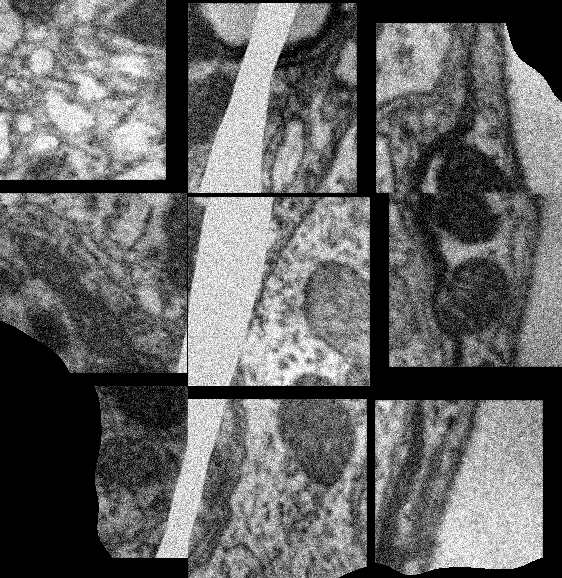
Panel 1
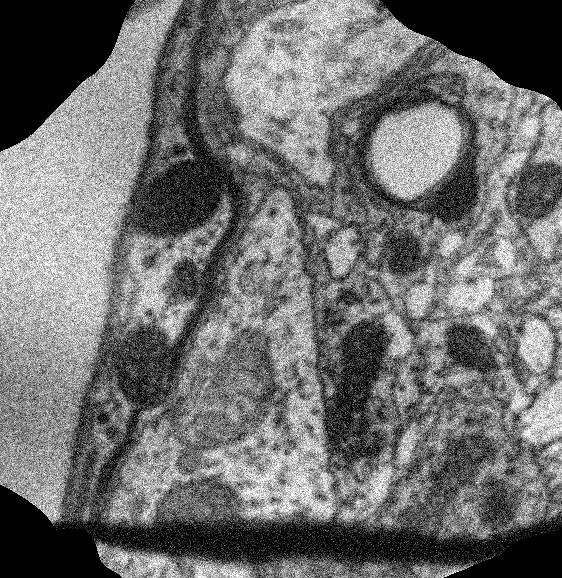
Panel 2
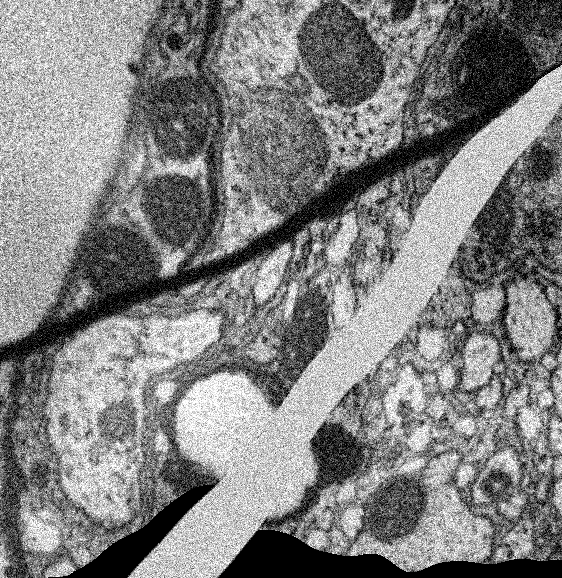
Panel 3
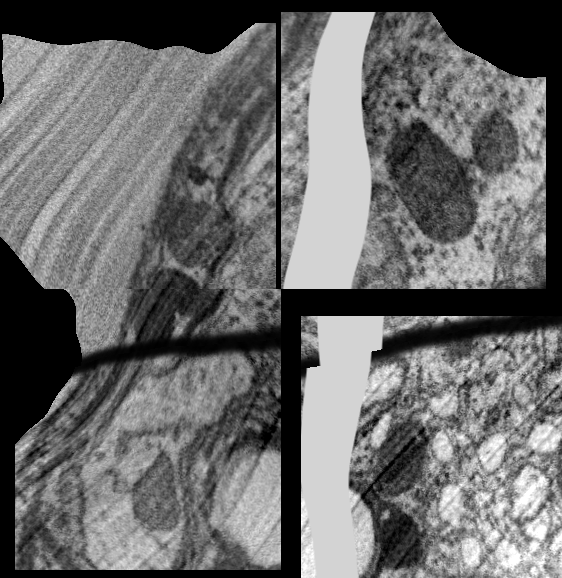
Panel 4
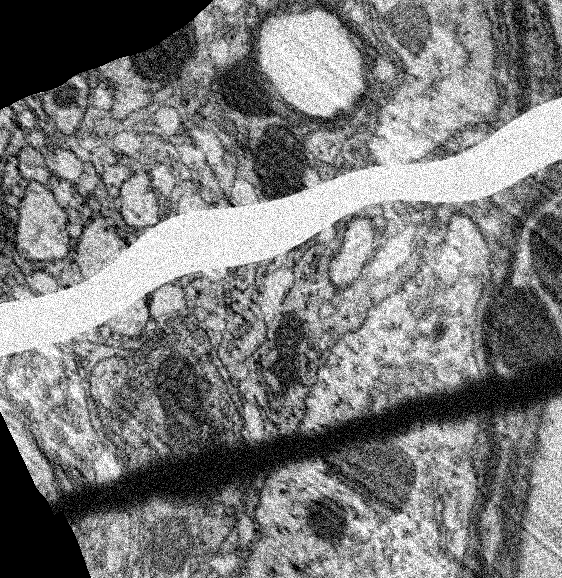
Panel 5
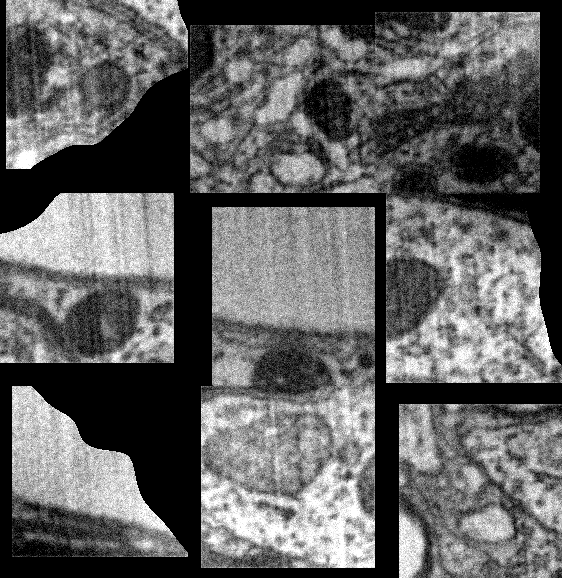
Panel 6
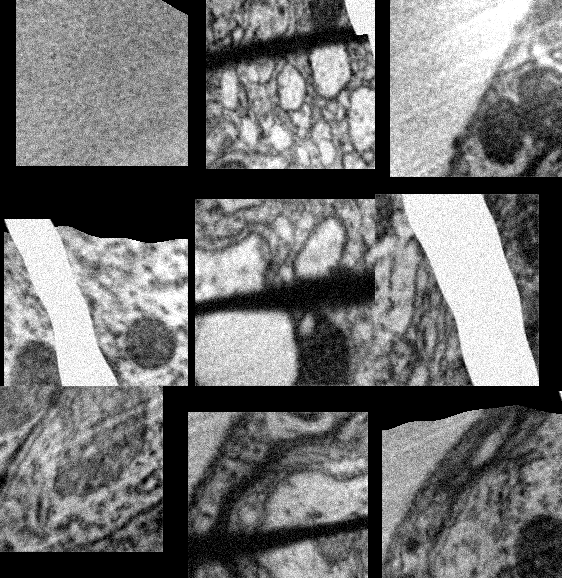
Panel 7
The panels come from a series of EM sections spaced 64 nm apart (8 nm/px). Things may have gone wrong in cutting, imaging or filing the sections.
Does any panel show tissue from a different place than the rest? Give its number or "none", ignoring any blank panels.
none

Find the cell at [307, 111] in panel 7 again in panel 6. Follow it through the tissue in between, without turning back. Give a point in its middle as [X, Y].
[265, 185]

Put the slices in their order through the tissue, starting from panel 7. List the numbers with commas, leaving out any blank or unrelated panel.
7, 4, 5, 3, 1, 2, 6

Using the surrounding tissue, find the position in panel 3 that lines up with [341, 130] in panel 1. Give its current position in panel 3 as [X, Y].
[213, 289]

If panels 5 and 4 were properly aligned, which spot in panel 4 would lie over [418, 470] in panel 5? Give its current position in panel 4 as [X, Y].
[381, 146]

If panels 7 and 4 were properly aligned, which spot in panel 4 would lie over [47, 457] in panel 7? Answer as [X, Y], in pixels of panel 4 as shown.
[238, 282]

